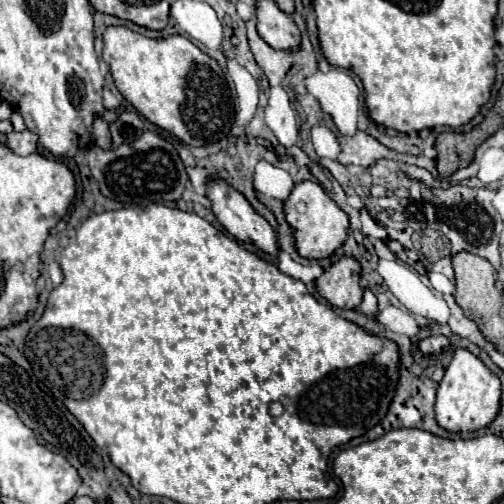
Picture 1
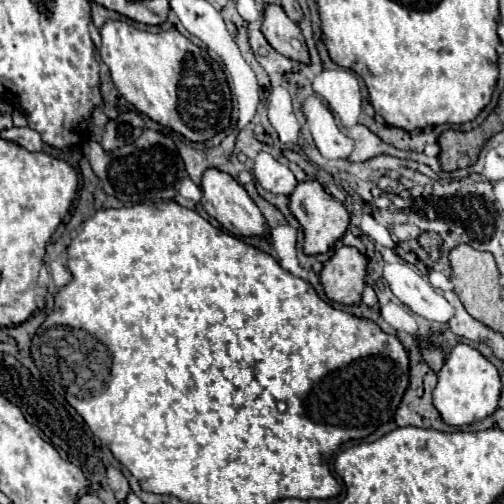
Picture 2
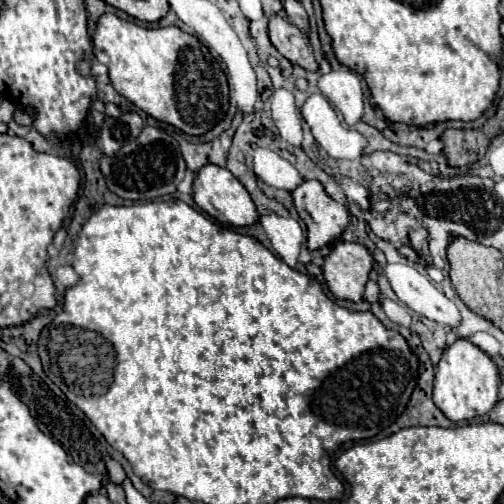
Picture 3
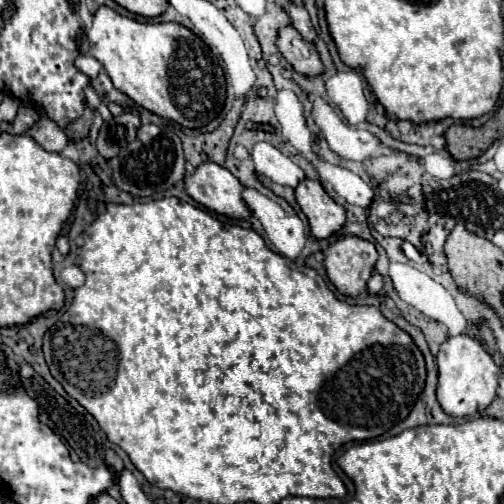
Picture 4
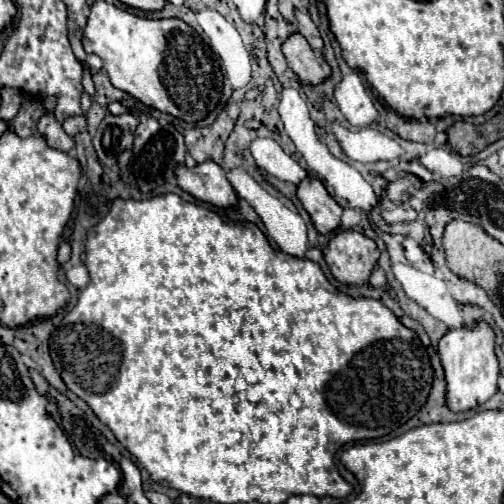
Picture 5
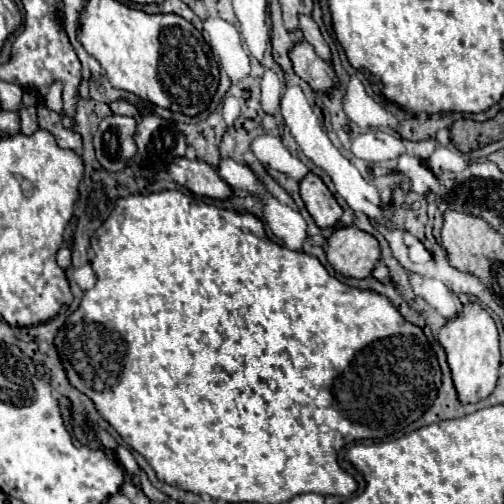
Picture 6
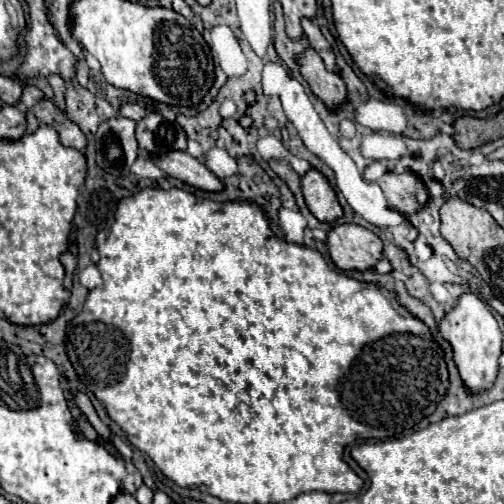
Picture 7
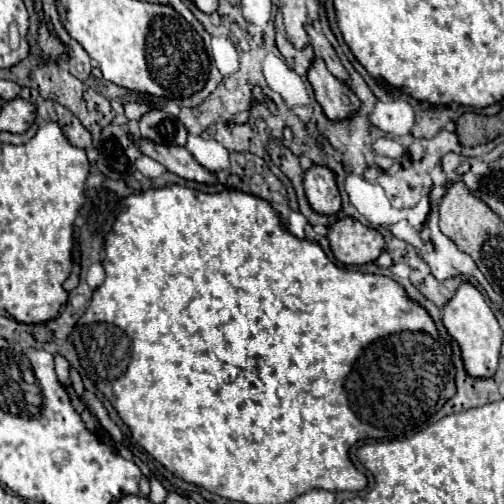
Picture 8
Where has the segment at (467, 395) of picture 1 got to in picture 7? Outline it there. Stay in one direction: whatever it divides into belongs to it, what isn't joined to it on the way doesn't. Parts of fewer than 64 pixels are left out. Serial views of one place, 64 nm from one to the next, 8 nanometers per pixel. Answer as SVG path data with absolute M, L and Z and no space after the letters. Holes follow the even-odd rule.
M476 294L460 296L458 304L442 318L440 334L452 346L452 358L464 388L470 394L490 390L498 376L498 358L502 354L502 332L488 306Z

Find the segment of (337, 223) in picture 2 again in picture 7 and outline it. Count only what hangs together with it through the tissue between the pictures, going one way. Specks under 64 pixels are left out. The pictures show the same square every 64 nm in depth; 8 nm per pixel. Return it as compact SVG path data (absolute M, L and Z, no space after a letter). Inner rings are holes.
M308 170L302 176L302 194L304 194L308 210L320 222L330 224L342 216L342 206L338 204L334 190L330 188L328 180L318 170Z

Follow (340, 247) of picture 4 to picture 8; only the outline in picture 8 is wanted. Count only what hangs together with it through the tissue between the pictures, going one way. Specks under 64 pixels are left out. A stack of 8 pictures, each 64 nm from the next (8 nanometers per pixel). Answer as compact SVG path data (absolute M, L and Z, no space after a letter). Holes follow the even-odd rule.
M344 218L330 226L328 242L334 258L344 266L362 266L376 262L376 258L384 250L382 234L360 224L354 218Z

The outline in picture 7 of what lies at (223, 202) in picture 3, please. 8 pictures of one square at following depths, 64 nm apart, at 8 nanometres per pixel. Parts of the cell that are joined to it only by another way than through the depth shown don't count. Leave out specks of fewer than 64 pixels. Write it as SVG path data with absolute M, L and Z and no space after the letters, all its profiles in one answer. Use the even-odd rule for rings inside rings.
M168 152L168 156L162 156L156 160L156 164L172 178L178 178L180 182L186 182L188 186L206 190L206 192L222 192L224 184L216 174L212 174L204 164L200 164L196 158L188 156L188 152Z

